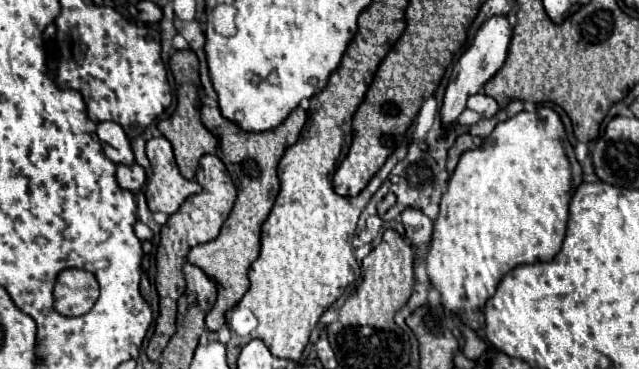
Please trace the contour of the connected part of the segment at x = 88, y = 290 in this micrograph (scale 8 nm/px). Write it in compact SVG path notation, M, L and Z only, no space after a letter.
M79 268L63 270L54 286L55 310L65 316L87 314L99 298L99 282Z

